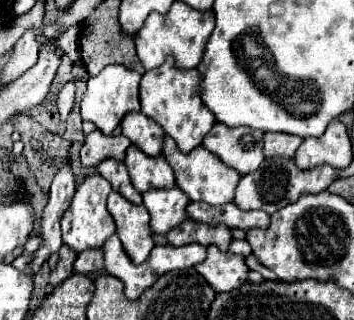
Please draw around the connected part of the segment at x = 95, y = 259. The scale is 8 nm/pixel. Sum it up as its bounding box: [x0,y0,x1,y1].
[73,249,103,275]

